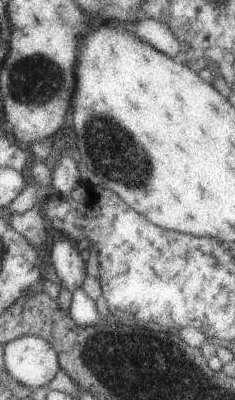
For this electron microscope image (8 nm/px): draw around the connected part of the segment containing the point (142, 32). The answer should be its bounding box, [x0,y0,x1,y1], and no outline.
[132,17,183,58]

